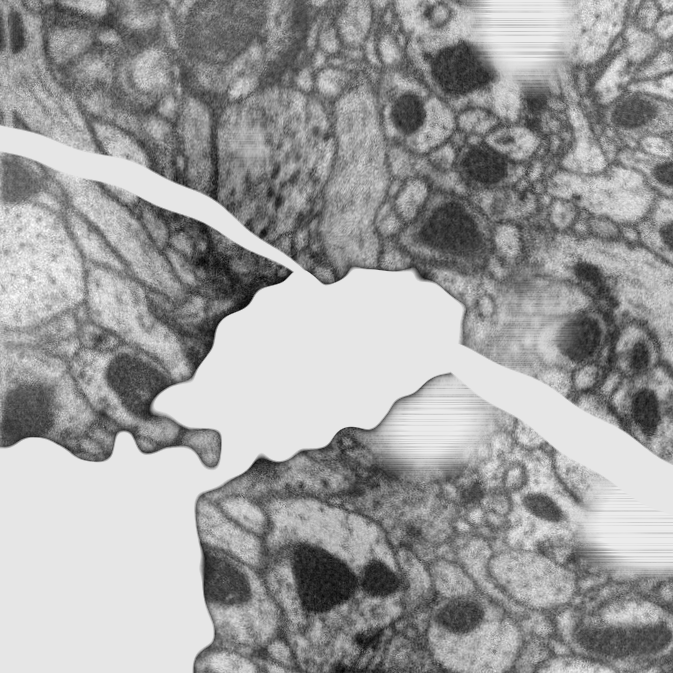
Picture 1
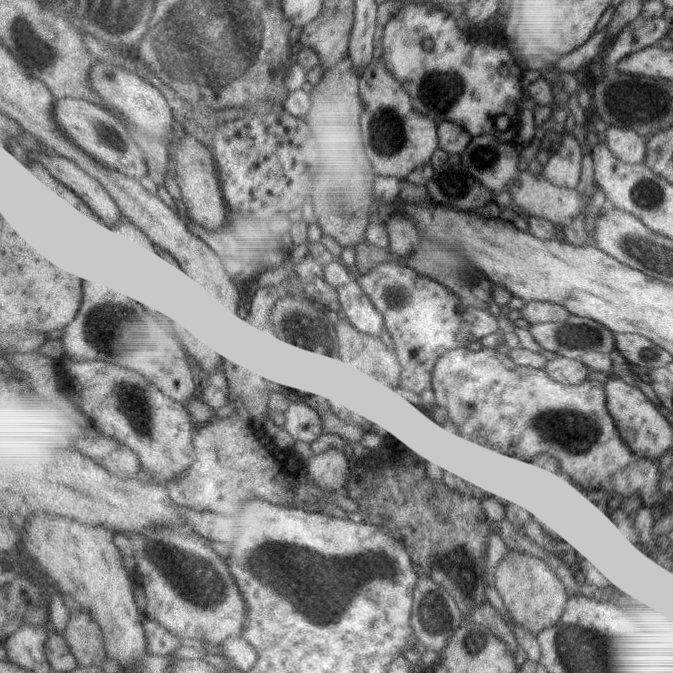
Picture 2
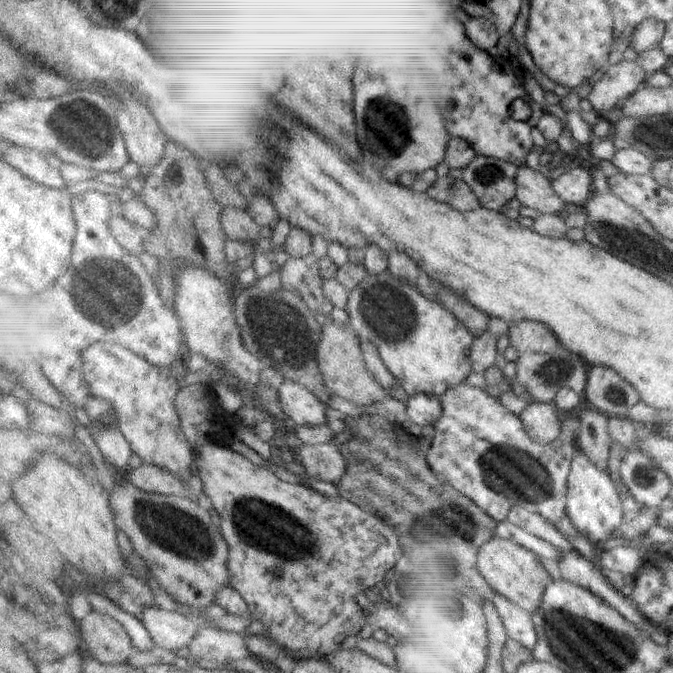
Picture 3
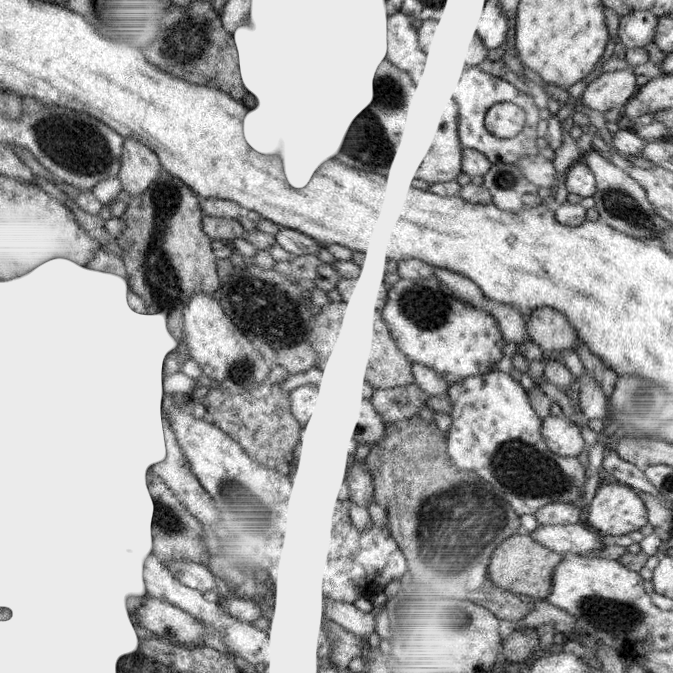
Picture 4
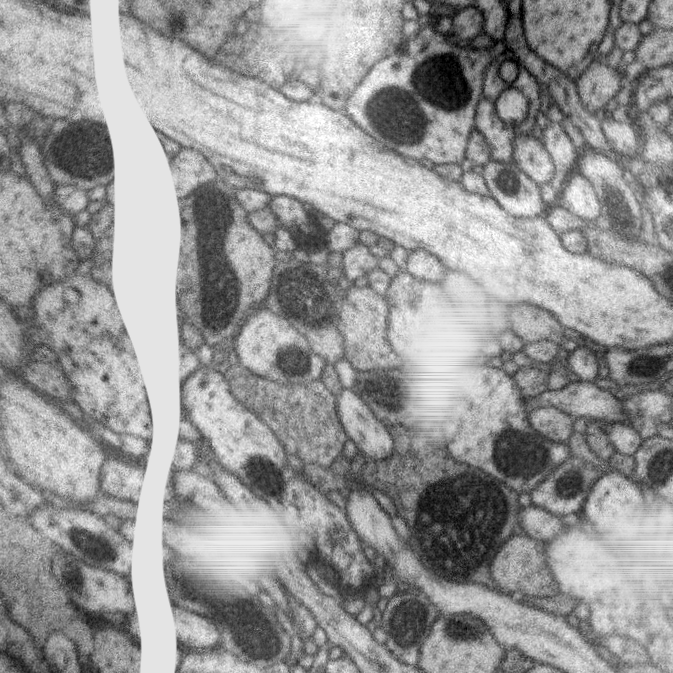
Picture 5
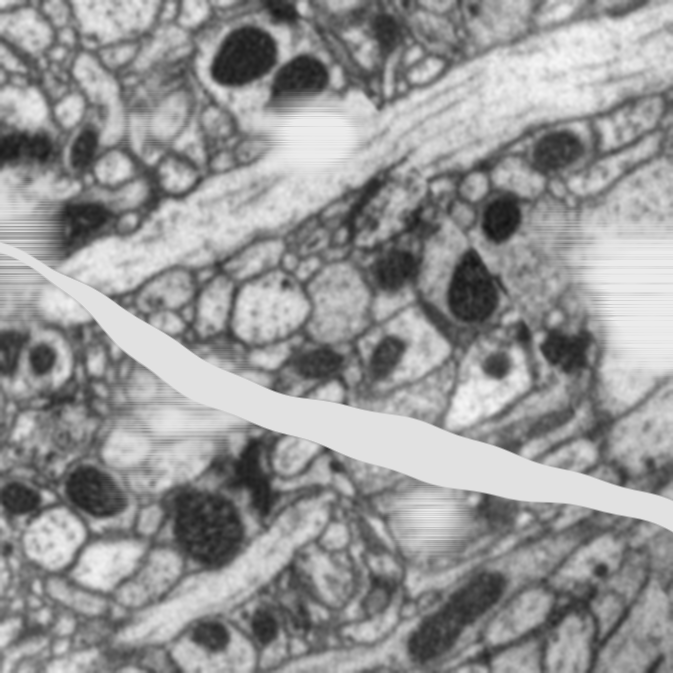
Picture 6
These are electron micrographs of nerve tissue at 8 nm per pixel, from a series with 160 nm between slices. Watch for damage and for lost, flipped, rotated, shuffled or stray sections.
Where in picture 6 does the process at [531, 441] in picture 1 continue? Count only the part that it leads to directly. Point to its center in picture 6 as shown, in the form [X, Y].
[124, 448]

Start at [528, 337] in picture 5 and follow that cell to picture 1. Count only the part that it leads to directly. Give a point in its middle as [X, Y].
[558, 300]

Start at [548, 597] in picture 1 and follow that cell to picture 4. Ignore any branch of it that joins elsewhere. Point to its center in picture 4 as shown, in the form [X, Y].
[524, 566]

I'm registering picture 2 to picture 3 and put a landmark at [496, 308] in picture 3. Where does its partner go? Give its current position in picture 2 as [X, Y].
[500, 290]

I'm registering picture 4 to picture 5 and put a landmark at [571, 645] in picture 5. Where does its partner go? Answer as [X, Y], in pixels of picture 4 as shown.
[565, 641]

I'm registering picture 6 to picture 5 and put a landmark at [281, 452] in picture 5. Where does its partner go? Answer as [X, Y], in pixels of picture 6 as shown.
[394, 480]

